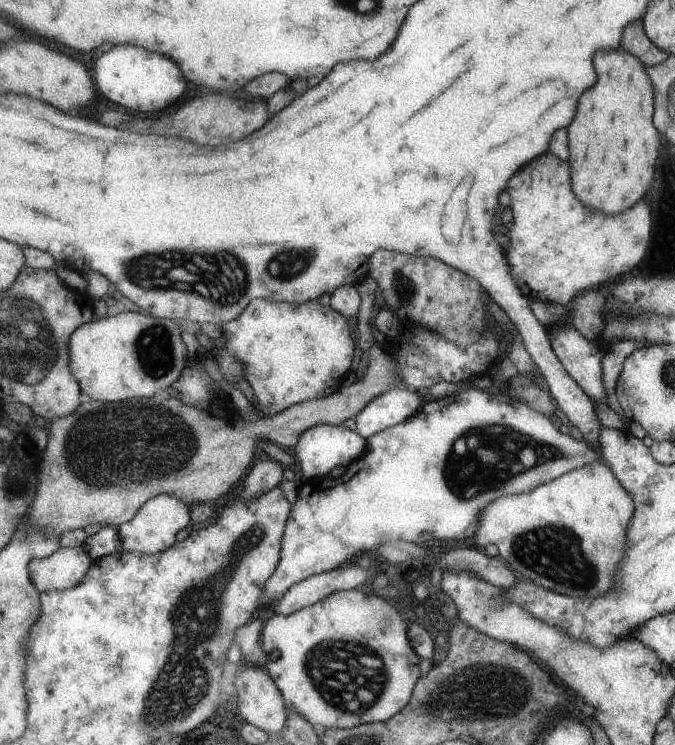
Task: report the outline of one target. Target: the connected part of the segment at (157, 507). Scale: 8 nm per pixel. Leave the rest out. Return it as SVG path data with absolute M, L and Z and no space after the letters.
M166 495L147 499L131 520L116 528L122 549L151 555L170 548L176 542L177 532L189 524L189 510L190 507Z

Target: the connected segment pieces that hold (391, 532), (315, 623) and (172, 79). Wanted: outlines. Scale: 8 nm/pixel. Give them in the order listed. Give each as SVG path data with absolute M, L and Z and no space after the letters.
M464 386L457 392L443 398L427 401L417 414L407 418L404 422L398 423L389 429L376 433L367 440L367 450L364 456L357 461L348 464L343 474L337 478L315 477L309 480L302 480L297 487L295 494L295 502L293 503L292 512L288 514L287 524L284 526L284 534L281 538L283 543L280 548L280 560L277 563L276 570L267 581L263 583L260 589L261 607L269 606L276 602L288 592L288 589L297 582L301 582L306 578L324 573L333 573L345 565L347 560L355 557L357 553L363 550L377 550L385 542L403 541L413 544L425 544L431 540L463 540L463 538L471 538L477 530L477 522L481 518L481 510L485 509L497 498L505 495L527 494L540 484L552 481L554 478L560 477L562 474L568 473L570 470L577 470L585 463L596 461L600 458L599 451L585 444L583 439L576 434L563 435L557 429L557 424L552 424L550 418L540 414L539 411L533 411L531 407L521 405L515 398L508 398L498 394L489 394L475 388Z
M357 588L333 590L325 595L325 598L291 614L272 615L266 621L266 626L260 629L260 649L266 654L266 672L281 693L287 711L300 712L311 726L320 724L324 728L352 729L360 724L391 718L403 709L412 697L412 690L419 678L417 666L420 658L416 651L411 650L405 630L407 624L399 618L397 609L379 596L361 594Z
M125 44L113 46L109 52L101 54L95 60L93 80L96 90L99 90L107 100L145 114L159 112L161 108L171 106L185 90L185 78L175 62L157 52Z

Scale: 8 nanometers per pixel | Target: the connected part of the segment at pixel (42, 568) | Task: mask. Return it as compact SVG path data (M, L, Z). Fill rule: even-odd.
M83 546L61 548L46 558L37 558L29 566L33 584L41 592L65 591L79 585L92 566Z

